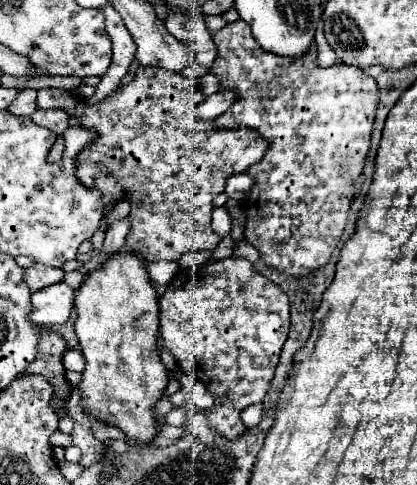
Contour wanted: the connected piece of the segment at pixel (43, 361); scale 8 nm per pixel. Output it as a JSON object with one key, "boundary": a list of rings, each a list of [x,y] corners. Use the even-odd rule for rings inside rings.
{"boundary":[[[46,328],[40,330],[40,348],[36,360],[28,366],[24,374],[42,374],[48,378],[48,382],[54,386],[54,392],[62,398],[68,398],[70,386],[64,378],[64,366],[62,366],[62,354],[64,354],[64,340]]]}

